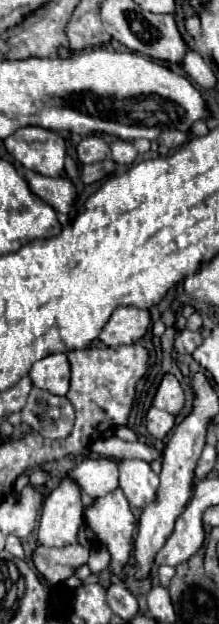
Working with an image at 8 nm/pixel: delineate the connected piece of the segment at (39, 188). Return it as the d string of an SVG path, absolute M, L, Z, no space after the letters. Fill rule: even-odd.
M25 170L25 180L35 196L47 202L57 212L69 212L75 200L75 186L67 178L45 178L33 170Z

